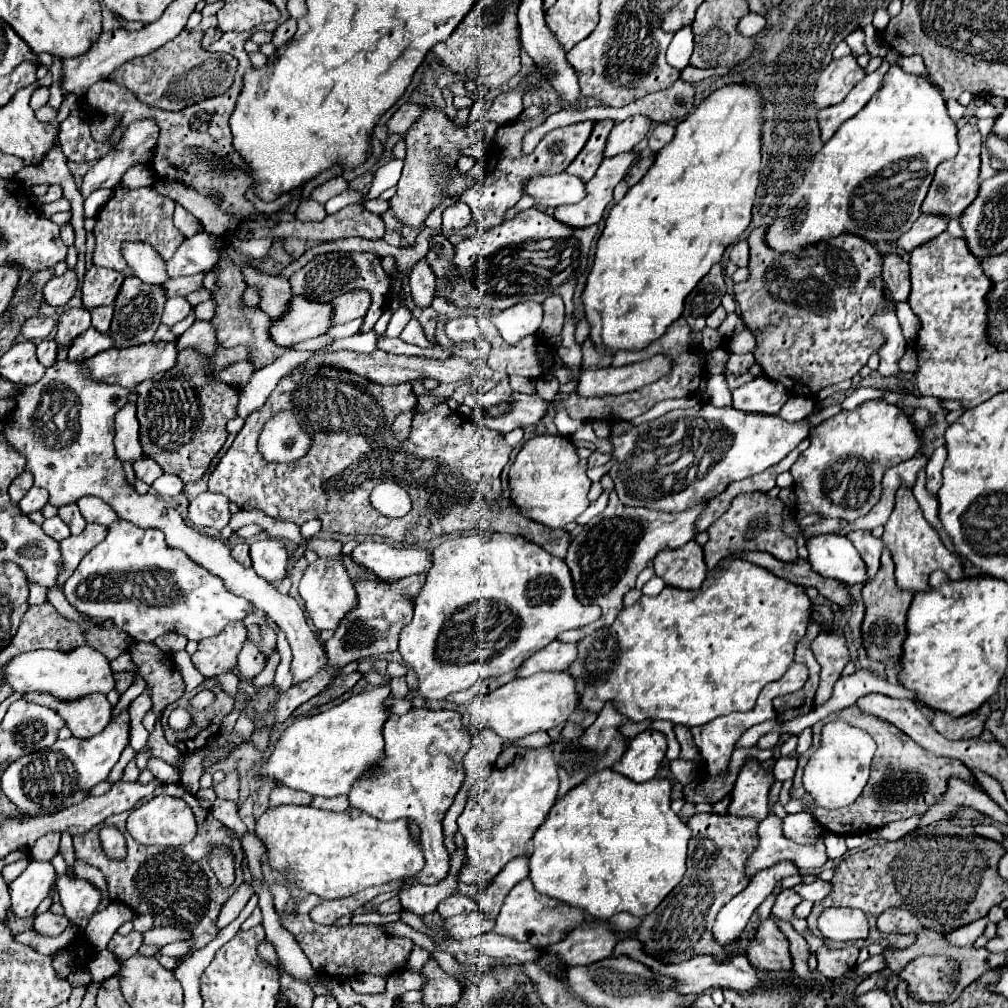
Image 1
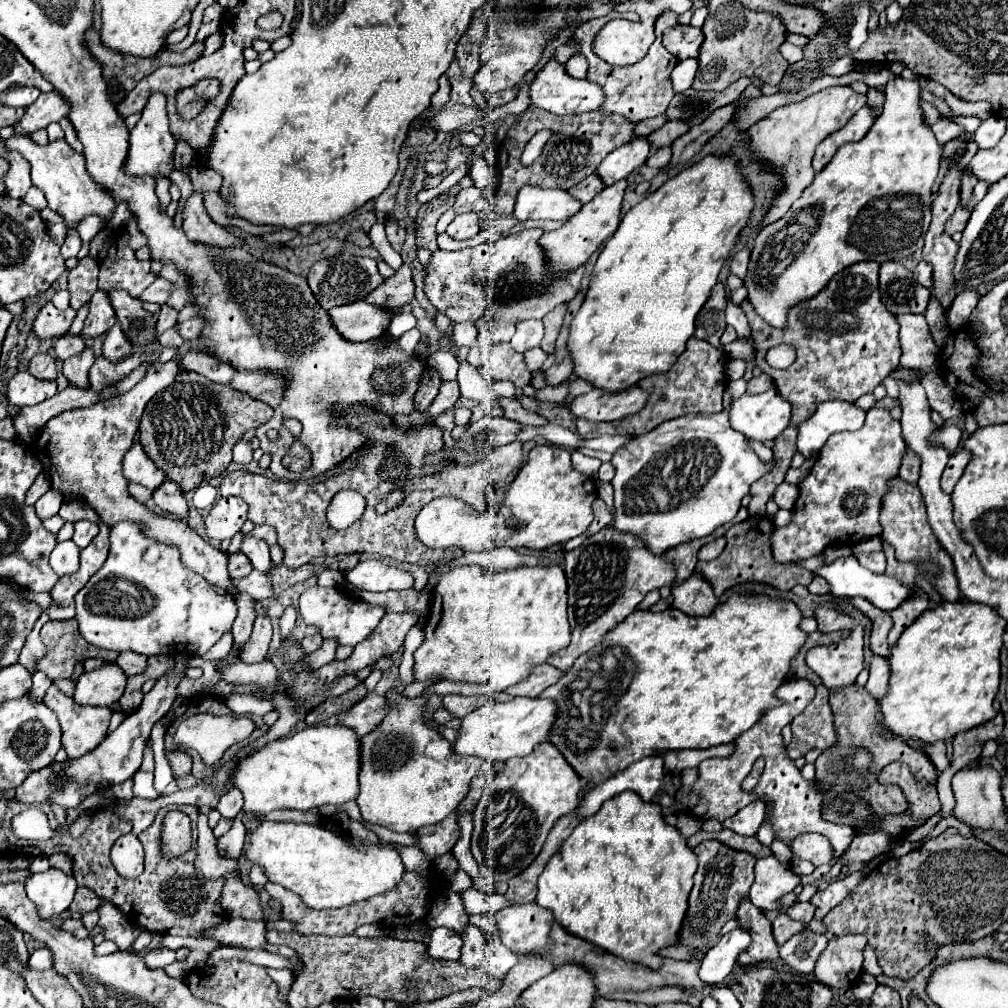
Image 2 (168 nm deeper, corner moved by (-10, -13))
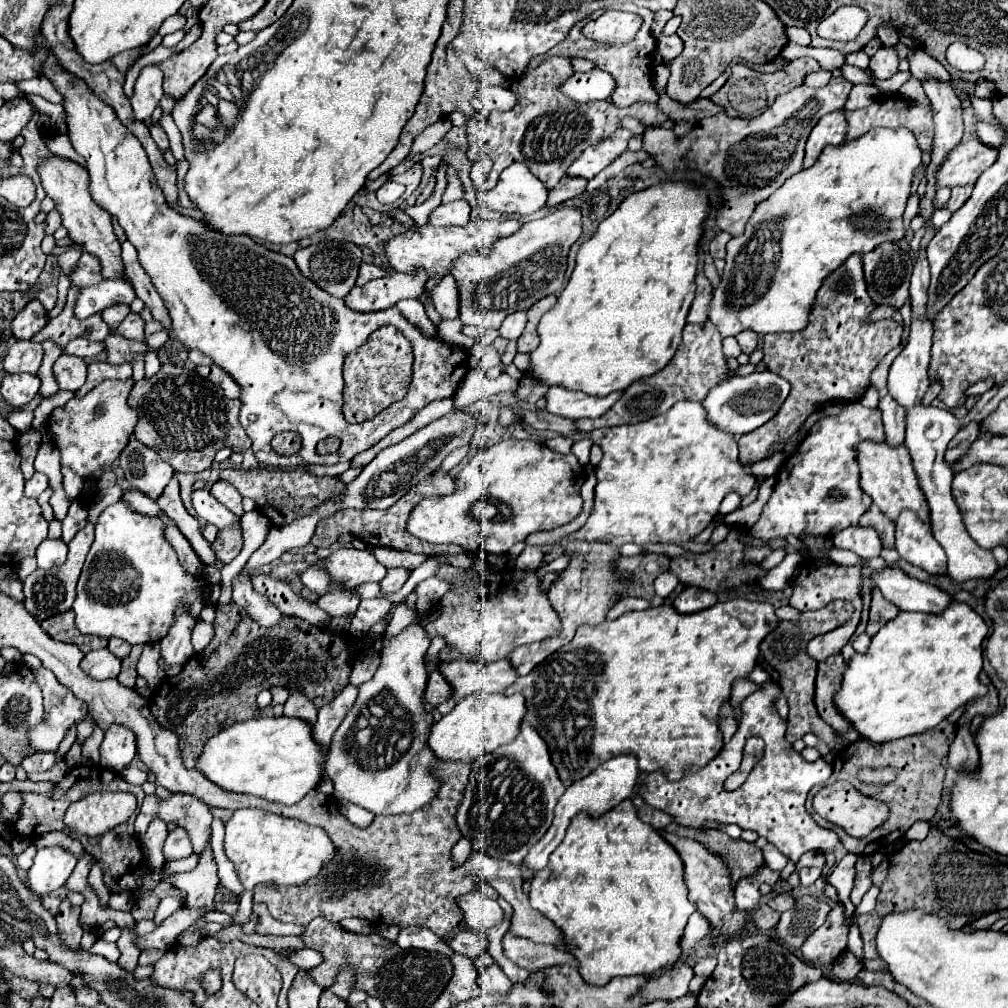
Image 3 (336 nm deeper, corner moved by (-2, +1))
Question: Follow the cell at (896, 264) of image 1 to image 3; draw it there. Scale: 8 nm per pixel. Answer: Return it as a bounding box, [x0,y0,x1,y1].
[864,245,912,307]

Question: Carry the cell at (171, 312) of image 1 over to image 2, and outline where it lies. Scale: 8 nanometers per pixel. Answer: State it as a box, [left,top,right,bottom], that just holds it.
[158,329,184,347]

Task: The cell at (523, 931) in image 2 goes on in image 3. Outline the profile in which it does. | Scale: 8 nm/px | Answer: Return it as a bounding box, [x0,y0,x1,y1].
[456,891,506,933]

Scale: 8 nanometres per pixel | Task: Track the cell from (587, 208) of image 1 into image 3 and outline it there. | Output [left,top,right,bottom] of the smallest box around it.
[452,207,582,329]

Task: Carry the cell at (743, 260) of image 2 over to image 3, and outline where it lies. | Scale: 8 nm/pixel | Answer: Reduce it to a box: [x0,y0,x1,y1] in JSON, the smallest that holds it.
[710,233,732,259]

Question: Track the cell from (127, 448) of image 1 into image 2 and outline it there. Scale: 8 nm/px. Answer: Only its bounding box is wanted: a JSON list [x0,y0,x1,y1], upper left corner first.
[124,443,166,491]

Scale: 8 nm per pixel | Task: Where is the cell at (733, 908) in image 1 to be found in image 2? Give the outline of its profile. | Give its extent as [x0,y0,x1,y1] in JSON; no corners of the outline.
[700,929,748,987]

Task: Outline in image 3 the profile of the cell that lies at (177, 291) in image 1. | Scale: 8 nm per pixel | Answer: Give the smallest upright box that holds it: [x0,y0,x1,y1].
[116,313,146,341]

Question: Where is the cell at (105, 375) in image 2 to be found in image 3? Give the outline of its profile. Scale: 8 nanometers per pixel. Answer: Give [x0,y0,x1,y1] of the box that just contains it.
[76,361,132,397]

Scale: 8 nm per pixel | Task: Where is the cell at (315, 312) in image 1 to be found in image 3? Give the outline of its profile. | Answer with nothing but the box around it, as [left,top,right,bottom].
[344,269,426,313]

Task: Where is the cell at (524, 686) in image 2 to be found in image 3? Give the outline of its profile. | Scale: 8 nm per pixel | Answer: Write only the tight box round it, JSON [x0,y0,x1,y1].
[438,659,518,699]

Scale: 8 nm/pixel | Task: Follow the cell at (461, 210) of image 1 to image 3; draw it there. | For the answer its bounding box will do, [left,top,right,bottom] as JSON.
[430,201,470,227]

